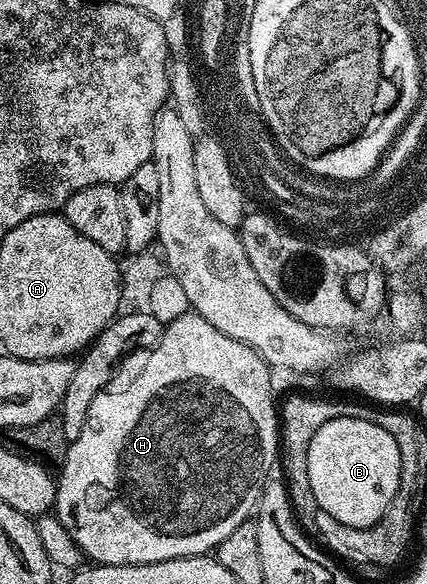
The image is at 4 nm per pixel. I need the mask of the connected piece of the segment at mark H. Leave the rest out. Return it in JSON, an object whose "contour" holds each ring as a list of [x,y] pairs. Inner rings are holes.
{"contour":[[[196,313],[182,315],[166,324],[159,343],[150,348],[147,364],[139,371],[139,376],[124,391],[108,389],[97,393],[89,405],[89,413],[85,413],[85,425],[81,425],[81,433],[70,440],[67,456],[57,475],[55,488],[54,514],[59,516],[61,525],[69,533],[69,537],[84,556],[87,555],[92,564],[105,567],[132,567],[138,563],[156,563],[170,559],[184,559],[190,555],[206,555],[214,552],[237,525],[252,518],[258,508],[260,498],[268,482],[267,474],[271,466],[276,466],[277,456],[281,451],[281,419],[277,414],[277,399],[271,392],[272,368],[258,355],[252,347],[241,341],[233,341],[233,337],[218,332],[217,329]]]}

